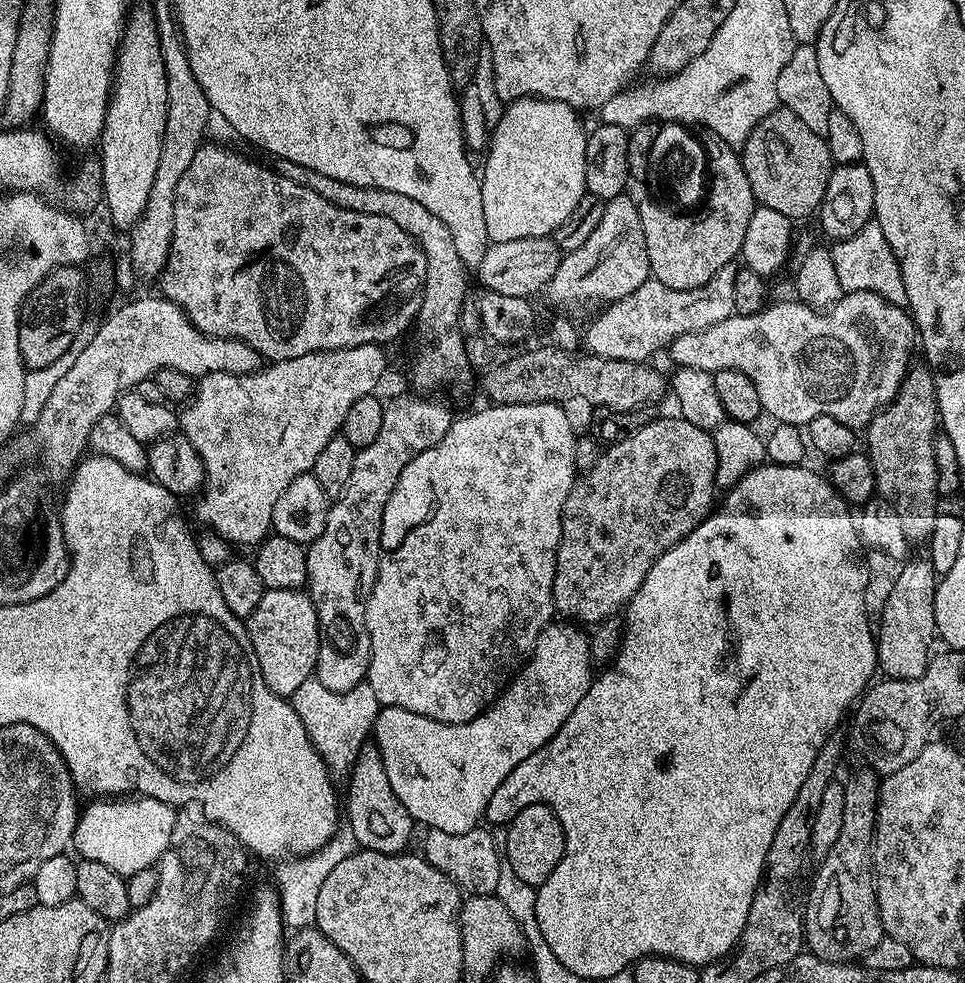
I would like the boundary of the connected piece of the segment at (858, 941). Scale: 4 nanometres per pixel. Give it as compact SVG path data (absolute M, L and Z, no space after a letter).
M863 770L864 772L856 772L844 784L844 805L842 806L842 830L838 830L838 838L834 838L834 842L828 847L827 852L823 853L820 869L816 872L816 877L812 880L812 889L808 892L808 905L803 905L802 915L804 918L804 942L807 951L812 952L818 958L826 958L826 962L860 962L865 959L868 952L878 946L878 942L886 933L882 926L882 918L878 910L878 902L876 901L876 877L874 875L874 865L872 863L872 849L876 839L876 807L880 801L880 780L877 773L871 770Z

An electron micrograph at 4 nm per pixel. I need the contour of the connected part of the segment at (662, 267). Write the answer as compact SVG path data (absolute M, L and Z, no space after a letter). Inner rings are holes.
M719 138L707 141L706 148L710 161L710 187L706 192L706 203L697 216L671 216L660 204L640 204L642 234L646 234L652 276L674 290L706 286L722 266L733 263L740 256L750 214L754 214L758 207L750 190L750 178L746 178L741 153Z

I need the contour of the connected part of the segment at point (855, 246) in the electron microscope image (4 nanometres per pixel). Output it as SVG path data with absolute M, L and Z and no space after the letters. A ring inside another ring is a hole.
M874 218L866 226L862 226L858 234L835 241L830 251L838 280L845 293L876 292L891 304L907 305L906 282L902 282L900 264L896 261L894 250L890 250L890 242L886 242L886 234L882 234L882 226L878 226Z

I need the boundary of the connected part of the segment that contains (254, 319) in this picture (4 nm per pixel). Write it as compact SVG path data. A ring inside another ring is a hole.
M201 143L194 154L186 174L178 181L178 190L174 194L174 234L168 260L164 271L158 277L159 291L163 299L174 302L188 313L188 320L198 330L208 336L221 336L223 340L241 340L254 351L260 353L265 361L289 360L302 358L302 354L314 354L339 348L353 348L363 344L387 345L387 340L396 340L408 326L413 325L419 314L421 293L424 291L426 278L426 254L416 244L410 234L406 234L390 218L374 214L355 213L354 210L340 209L333 202L306 186L298 185L279 175L271 167L263 168L220 144Z

